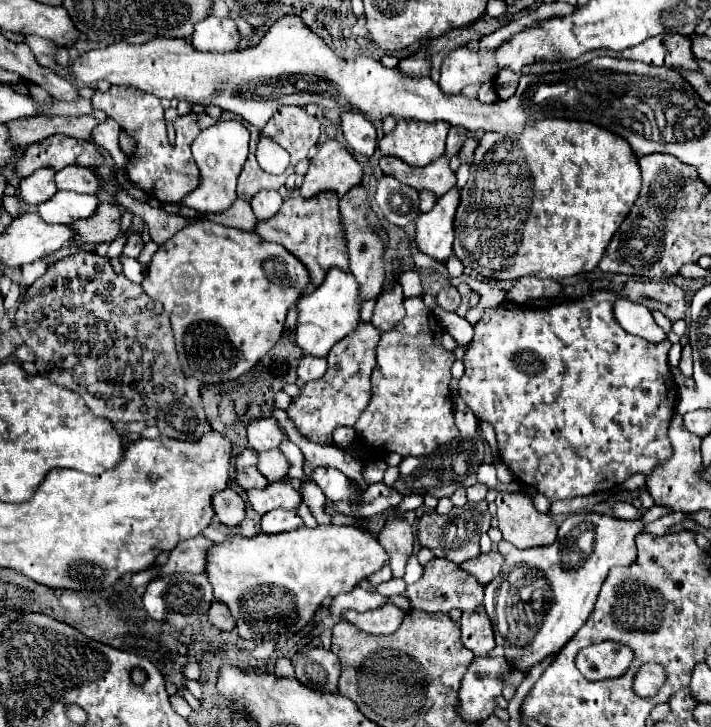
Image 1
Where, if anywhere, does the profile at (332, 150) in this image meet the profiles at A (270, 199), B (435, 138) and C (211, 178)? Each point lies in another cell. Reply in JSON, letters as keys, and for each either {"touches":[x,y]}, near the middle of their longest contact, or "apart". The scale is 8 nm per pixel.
{"A":"apart","B":"apart","C":"apart"}

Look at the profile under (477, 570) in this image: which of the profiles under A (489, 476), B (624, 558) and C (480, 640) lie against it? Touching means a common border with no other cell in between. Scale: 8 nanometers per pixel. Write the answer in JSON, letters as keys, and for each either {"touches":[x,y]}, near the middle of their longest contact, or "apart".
{"A":"apart","B":{"touches":[500,567]},"C":"apart"}

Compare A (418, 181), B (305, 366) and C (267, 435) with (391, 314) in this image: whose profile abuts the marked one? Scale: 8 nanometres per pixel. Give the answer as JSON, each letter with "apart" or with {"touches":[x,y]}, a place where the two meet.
{"A":"apart","B":"apart","C":"apart"}

